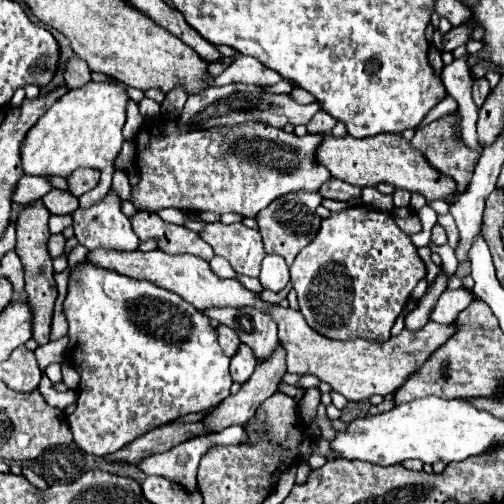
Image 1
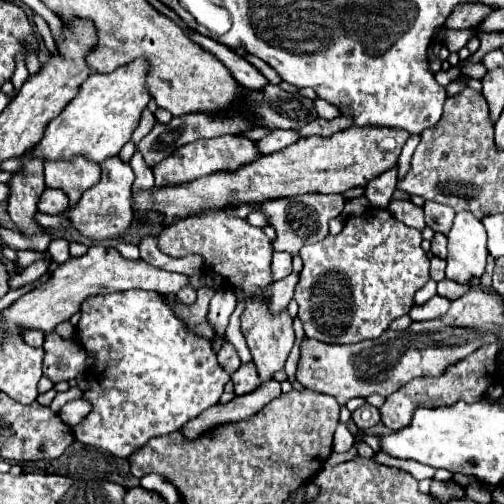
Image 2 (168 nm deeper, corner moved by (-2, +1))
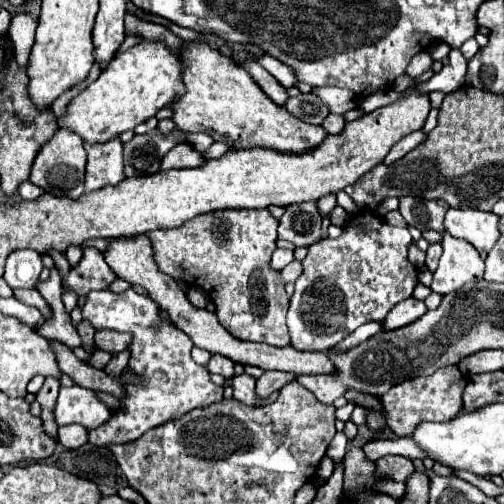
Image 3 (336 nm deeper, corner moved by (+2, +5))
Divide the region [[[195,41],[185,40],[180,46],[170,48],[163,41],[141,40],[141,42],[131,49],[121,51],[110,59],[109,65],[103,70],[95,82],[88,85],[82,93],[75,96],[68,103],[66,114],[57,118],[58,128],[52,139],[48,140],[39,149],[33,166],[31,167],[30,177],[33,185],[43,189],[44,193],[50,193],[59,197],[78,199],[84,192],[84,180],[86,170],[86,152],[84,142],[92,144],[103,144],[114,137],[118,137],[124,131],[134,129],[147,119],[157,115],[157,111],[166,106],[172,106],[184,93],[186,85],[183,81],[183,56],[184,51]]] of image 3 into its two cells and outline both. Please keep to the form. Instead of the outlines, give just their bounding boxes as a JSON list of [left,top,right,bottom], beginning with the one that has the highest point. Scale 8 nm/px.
[[57,40,194,144],[28,128,86,199]]

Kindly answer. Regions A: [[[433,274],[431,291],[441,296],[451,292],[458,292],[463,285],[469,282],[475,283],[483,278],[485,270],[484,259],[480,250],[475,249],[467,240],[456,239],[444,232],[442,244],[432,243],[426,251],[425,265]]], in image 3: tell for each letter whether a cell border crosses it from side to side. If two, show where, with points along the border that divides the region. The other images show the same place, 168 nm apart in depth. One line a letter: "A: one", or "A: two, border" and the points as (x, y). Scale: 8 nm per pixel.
A: two, border (442, 244), (440, 257), (433, 273)

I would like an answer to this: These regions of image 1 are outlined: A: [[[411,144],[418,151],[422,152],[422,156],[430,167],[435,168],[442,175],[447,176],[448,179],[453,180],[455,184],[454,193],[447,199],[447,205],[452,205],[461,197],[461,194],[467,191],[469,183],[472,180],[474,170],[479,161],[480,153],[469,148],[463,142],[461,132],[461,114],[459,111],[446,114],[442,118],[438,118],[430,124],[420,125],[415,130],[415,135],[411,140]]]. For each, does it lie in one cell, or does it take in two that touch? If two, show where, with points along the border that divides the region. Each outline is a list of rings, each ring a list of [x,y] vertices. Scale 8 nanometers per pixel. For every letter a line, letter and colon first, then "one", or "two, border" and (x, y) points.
A: one

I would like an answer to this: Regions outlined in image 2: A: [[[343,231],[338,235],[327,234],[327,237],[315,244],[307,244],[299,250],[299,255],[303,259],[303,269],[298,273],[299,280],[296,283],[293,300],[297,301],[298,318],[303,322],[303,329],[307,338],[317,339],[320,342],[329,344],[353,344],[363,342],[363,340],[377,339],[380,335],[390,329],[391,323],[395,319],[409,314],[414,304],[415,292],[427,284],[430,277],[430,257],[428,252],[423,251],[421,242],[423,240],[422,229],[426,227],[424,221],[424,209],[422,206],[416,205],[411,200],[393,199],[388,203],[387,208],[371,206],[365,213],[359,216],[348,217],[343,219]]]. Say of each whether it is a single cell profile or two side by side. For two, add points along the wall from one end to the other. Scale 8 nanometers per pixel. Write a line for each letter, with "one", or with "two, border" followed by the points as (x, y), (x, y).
A: two, border (386, 209), (402, 222), (421, 231)

